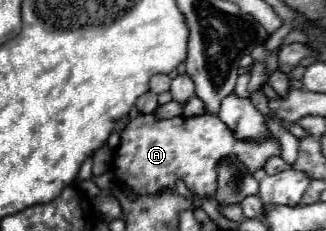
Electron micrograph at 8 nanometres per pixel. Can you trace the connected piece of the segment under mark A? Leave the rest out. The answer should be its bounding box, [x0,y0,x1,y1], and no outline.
[113,112,281,198]

